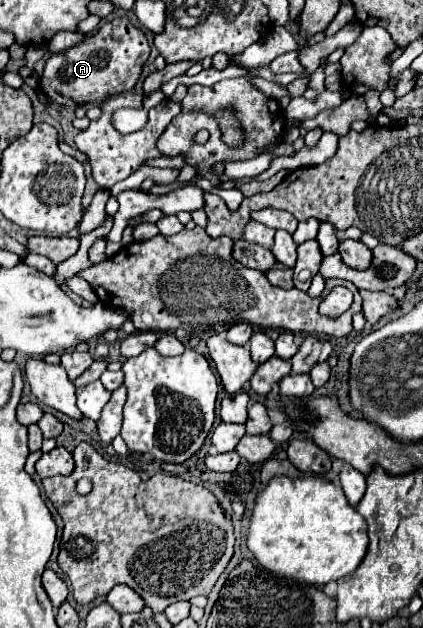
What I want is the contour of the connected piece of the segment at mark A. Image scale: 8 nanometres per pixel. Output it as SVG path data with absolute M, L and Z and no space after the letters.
M127 16L115 18L101 26L81 46L75 46L61 54L53 54L45 64L41 88L47 98L57 106L79 108L85 104L99 104L121 92L133 90L133 86L141 78L147 58L149 44L143 30L135 28Z

